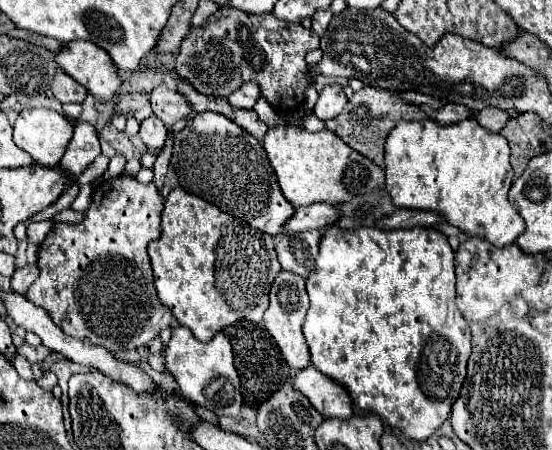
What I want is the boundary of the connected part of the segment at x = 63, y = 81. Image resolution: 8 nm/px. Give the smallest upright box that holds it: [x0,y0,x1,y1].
[52,70,88,104]

